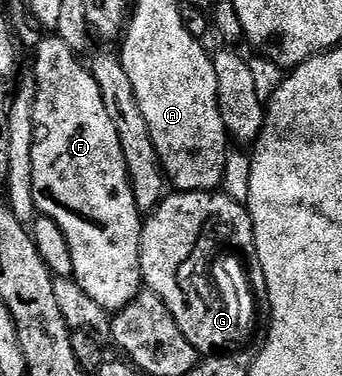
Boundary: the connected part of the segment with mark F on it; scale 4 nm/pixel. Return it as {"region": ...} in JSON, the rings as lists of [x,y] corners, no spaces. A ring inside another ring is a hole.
{"region":[[[55,34],[43,37],[35,46],[31,73],[36,82],[33,123],[40,137],[33,145],[31,156],[34,188],[31,199],[59,229],[65,233],[69,258],[73,261],[72,277],[95,303],[105,311],[116,312],[141,293],[141,265],[139,264],[140,231],[131,232],[131,224],[140,223],[140,214],[127,164],[124,162],[123,139],[107,108],[105,92],[97,84],[90,69],[79,62],[80,57]]]}

